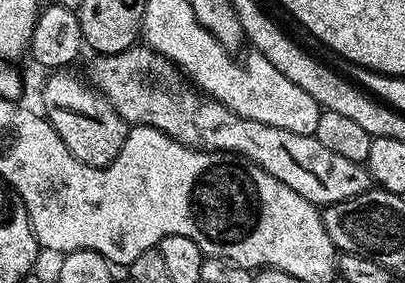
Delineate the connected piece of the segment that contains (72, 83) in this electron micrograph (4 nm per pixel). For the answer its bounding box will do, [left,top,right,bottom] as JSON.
[42,72,129,166]

